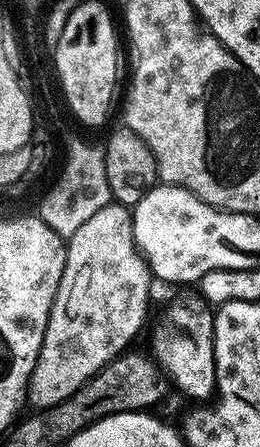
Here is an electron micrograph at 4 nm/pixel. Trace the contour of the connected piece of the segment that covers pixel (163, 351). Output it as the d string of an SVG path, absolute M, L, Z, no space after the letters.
M203 300L180 302L168 310L168 318L174 329L180 333L180 339L173 346L160 346L154 351L154 357L169 383L176 386L196 404L204 402L216 393L216 361L214 360L214 321L213 307Z

